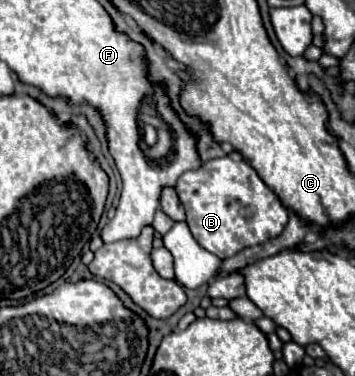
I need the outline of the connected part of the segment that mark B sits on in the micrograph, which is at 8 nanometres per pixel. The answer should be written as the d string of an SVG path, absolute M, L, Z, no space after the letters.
M231 156L209 160L197 170L187 170L177 180L175 190L185 206L191 234L205 250L221 260L235 256L247 246L263 244L279 236L289 220L289 212L257 172L245 160L233 160Z

